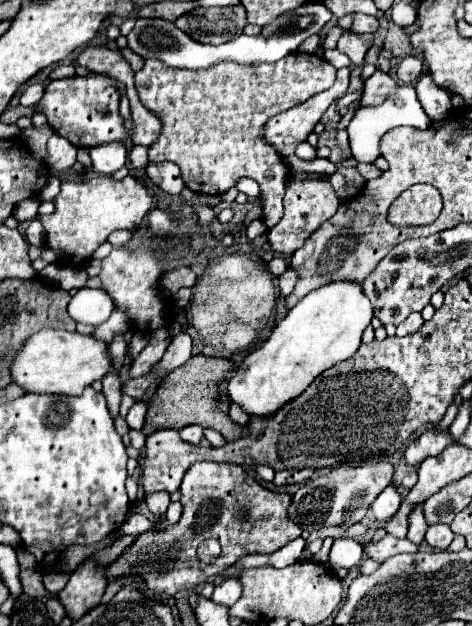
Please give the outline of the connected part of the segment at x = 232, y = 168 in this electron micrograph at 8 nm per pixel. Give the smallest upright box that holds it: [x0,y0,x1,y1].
[136,53,330,227]

